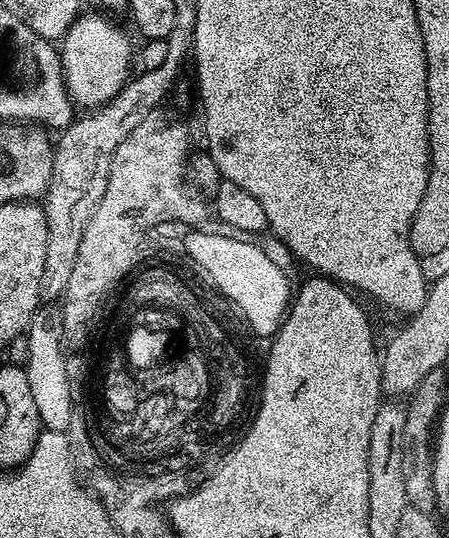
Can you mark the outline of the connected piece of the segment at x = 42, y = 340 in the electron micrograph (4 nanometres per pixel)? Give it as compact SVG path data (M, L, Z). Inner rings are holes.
M45 303L38 308L31 319L27 330L29 351L23 364L27 383L31 383L31 396L35 399L35 407L39 407L41 424L45 429L68 430L69 421L73 418L73 400L67 379L67 356L65 345L61 340L67 333L60 308L53 303Z

